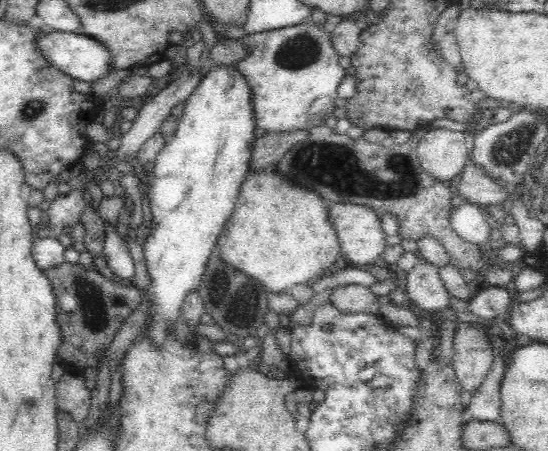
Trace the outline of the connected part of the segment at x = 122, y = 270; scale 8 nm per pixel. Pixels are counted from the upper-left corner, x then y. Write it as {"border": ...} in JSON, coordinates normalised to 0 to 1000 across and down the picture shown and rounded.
{"border":[[[193,501],[188,517],[186,568],[192,570],[197,596],[221,621],[241,621],[246,585],[228,539],[208,506]]]}

